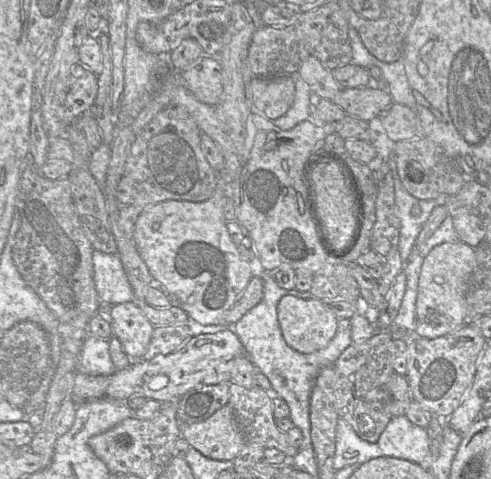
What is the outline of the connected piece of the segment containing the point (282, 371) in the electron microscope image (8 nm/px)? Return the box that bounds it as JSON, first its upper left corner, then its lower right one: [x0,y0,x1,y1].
[233,273,353,451]

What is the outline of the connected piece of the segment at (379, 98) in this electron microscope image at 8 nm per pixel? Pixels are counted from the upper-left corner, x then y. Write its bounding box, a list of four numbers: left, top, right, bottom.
[333,86,393,122]

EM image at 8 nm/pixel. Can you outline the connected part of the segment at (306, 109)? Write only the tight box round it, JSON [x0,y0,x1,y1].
[270,74,311,130]

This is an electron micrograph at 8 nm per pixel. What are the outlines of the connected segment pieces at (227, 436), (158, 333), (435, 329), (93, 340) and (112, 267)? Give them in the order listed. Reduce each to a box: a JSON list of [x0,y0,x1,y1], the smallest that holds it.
[[181,404,246,461],[142,323,190,360],[416,240,475,339],[78,334,116,376],[93,250,134,305]]

